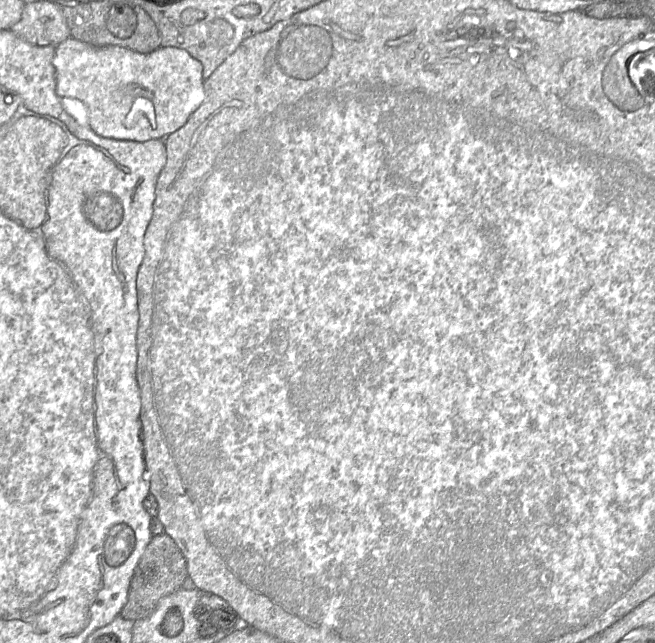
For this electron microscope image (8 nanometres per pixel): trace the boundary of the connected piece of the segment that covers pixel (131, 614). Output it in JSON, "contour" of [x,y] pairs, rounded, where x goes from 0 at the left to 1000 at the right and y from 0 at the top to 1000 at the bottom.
{"contour":[[[252,829],[234,834],[206,883],[197,911],[195,932],[183,958],[200,966],[227,960],[243,935],[275,916],[285,897],[285,876],[267,841]]]}

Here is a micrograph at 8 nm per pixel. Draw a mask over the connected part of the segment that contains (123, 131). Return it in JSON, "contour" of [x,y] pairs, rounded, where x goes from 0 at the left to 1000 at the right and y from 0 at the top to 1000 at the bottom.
{"contour":[[[105,58],[84,75],[81,100],[85,107],[87,148],[95,152],[115,152],[127,159],[134,174],[134,198],[154,213],[205,221],[252,218],[284,193],[289,182],[305,166],[311,156],[310,101],[281,76],[246,72],[229,82],[218,84],[183,72],[145,73],[110,58]]]}

